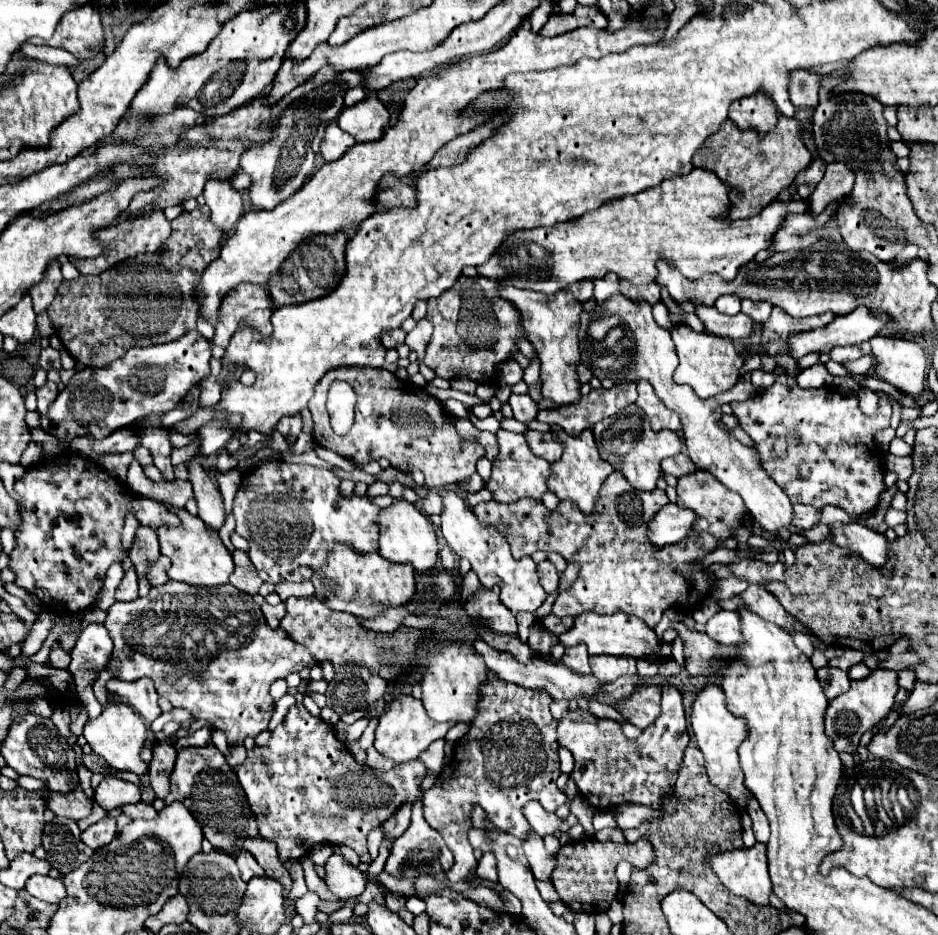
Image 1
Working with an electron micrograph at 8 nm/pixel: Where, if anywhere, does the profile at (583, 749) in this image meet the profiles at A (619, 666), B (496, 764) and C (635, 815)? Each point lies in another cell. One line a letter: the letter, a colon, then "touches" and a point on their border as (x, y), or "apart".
A: apart
B: touches (556, 734)
C: touches (637, 803)

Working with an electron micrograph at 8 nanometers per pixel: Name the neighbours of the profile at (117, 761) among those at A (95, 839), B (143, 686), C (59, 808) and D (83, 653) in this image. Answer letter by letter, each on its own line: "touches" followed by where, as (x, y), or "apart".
A: apart
B: touches (139, 714)
C: apart
D: touches (98, 714)

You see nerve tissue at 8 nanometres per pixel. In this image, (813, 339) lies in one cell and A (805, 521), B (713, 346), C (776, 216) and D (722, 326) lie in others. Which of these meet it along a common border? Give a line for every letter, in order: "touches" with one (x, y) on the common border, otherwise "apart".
A: apart
B: apart
C: apart
D: apart

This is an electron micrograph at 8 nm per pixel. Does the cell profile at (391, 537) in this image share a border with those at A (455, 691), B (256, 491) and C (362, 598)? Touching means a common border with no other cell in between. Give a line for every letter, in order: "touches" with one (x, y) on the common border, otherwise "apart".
A: apart
B: touches (378, 529)
C: touches (396, 563)

